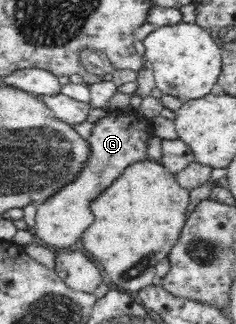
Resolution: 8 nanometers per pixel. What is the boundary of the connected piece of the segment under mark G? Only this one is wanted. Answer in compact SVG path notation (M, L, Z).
M134 109L110 111L100 119L88 140L90 158L82 174L62 187L56 196L36 206L35 225L32 228L36 240L54 252L70 250L71 246L79 243L86 228L94 222L94 215L88 208L90 202L121 176L130 164L146 161L147 143L153 135L150 120L138 115Z

